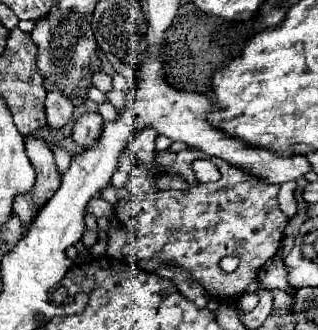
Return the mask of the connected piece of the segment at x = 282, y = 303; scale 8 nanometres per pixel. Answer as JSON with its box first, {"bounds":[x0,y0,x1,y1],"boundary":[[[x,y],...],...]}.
{"bounds":[269,289,292,310],"boundary":[[[269,289],[273,295],[274,298],[274,307],[275,308],[279,308],[282,310],[291,310],[291,306],[292,306],[292,297],[280,290],[280,289]]]}

